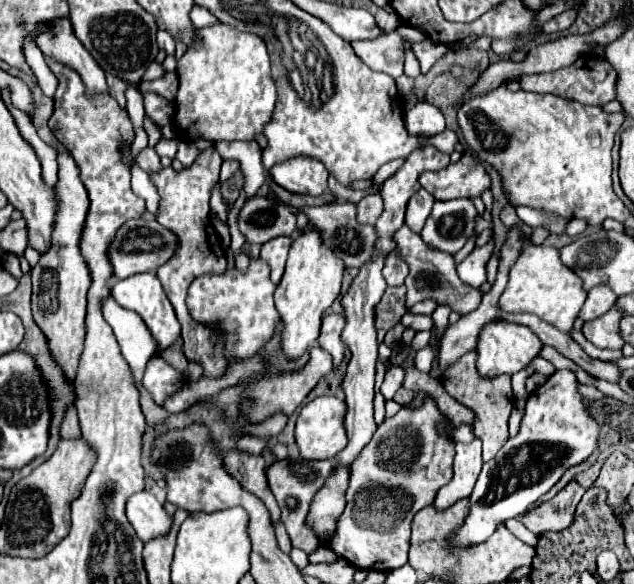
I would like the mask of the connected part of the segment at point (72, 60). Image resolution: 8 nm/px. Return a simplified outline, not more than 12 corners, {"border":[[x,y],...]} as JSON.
{"border":[[70,19],[38,33],[42,53],[76,69],[86,93],[106,93],[106,75],[74,37]]}

